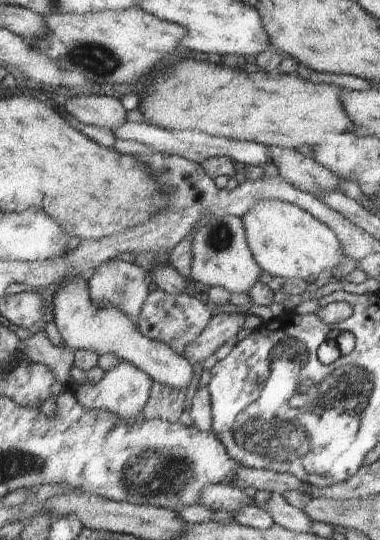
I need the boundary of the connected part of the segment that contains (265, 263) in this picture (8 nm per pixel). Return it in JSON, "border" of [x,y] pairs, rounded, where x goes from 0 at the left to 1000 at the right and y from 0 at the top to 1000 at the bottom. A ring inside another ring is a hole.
{"border":[[[682,370],[629,407],[668,485],[711,511],[782,519],[795,528],[805,517],[832,517],[847,502],[876,507],[895,496],[897,481],[900,491],[908,483],[911,470],[884,433],[816,396],[753,374]]]}

